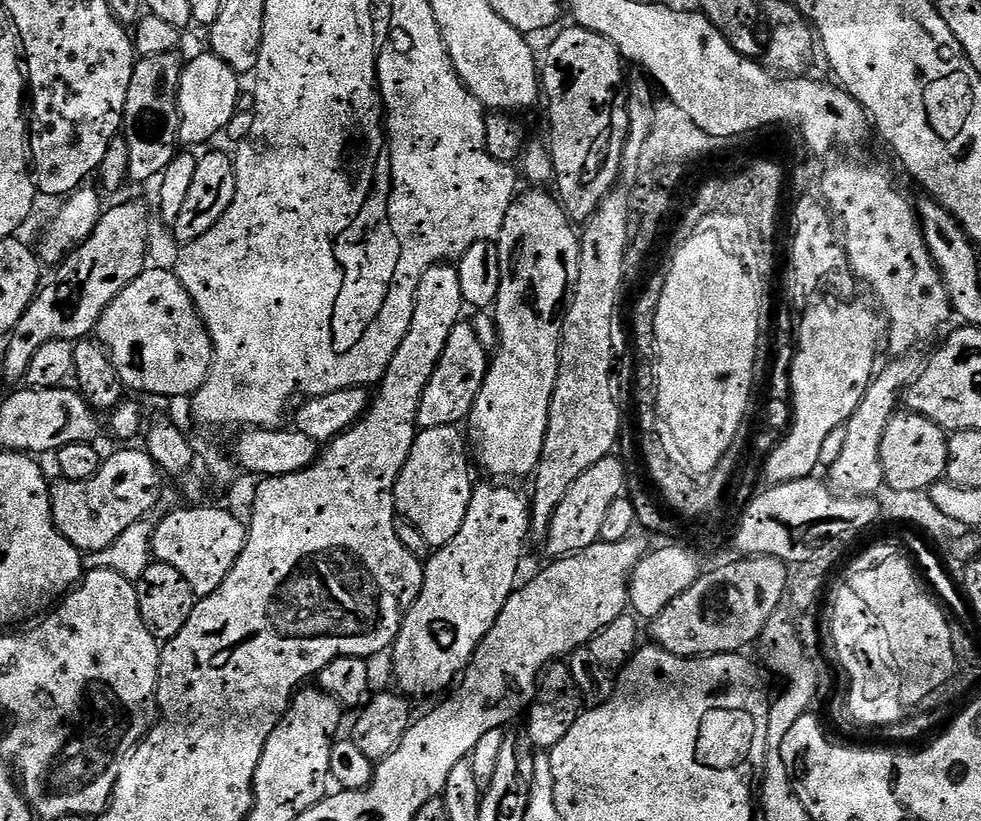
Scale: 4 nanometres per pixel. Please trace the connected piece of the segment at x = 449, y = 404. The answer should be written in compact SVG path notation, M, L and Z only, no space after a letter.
M468 322L454 326L450 342L446 342L446 350L442 350L442 358L422 394L418 410L419 427L426 429L463 425L472 412L474 398L478 398L478 390L482 390L489 363L490 352L483 348L475 327Z

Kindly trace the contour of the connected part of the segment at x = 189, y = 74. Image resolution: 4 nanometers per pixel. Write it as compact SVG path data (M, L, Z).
M205 54L205 56L196 56L191 61L190 59L185 63L184 73L180 79L180 144L184 146L192 146L188 144L204 144L207 140L212 140L216 135L223 133L228 127L230 118L234 118L234 114L241 107L240 104L240 80L241 77L230 66L226 66L226 62L222 62L222 58L213 56L211 54Z

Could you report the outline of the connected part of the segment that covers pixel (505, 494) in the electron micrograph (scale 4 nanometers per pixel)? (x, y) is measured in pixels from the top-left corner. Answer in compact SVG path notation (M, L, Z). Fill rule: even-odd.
M480 483L473 487L470 510L466 510L466 522L462 522L462 530L458 530L458 534L454 534L446 546L435 549L427 557L422 590L405 612L396 642L390 649L392 668L396 671L401 693L432 696L443 688L453 687L452 679L456 675L457 679L471 664L482 638L486 638L490 626L494 626L498 614L502 614L502 606L506 606L518 587L516 575L520 572L524 543L530 540L531 527L530 500L525 493L523 496L512 488L491 488L488 484Z

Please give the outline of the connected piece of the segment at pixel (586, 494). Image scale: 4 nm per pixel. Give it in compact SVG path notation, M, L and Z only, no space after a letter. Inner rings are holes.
M611 455L602 458L602 462L594 462L594 466L590 466L590 470L586 470L586 474L582 474L582 478L578 478L570 490L566 490L566 498L562 498L548 527L546 543L549 557L574 556L600 540L602 522L606 522L610 505L626 492L624 464L616 459L615 455Z

